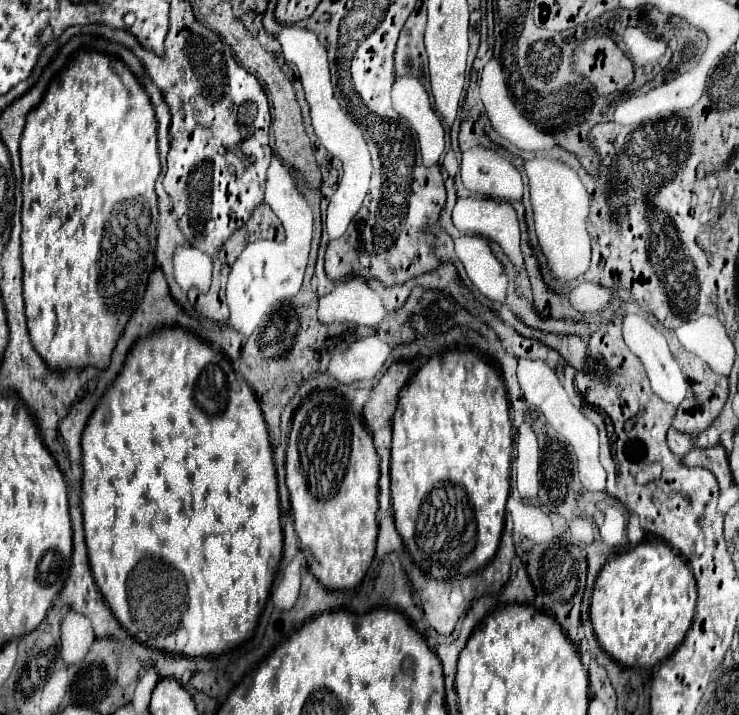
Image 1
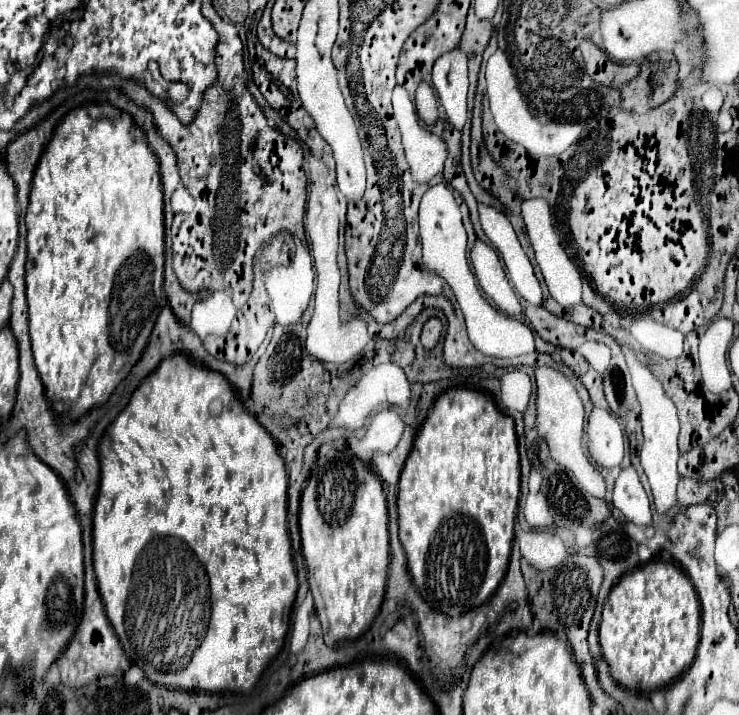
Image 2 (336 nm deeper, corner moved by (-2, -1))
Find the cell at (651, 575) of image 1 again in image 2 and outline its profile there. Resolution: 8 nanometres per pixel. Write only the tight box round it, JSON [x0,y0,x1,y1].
[599,561,701,691]

